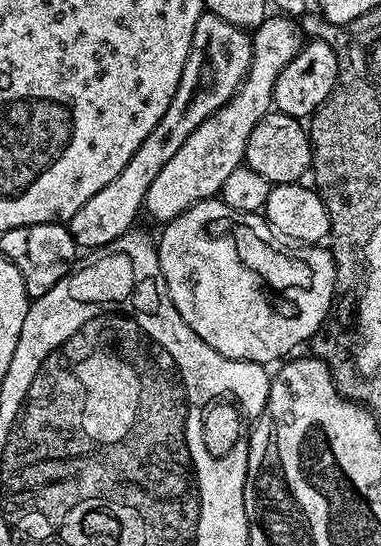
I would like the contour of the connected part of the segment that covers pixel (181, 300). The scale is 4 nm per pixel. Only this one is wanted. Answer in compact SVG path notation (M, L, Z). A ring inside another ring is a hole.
M221 199L200 201L196 202L190 209L185 210L174 221L167 222L161 231L163 231L162 238L159 236L156 244L158 258L160 259L160 271L164 275L168 295L172 299L176 311L180 311L184 323L188 323L188 327L192 327L192 331L196 331L196 335L200 335L200 339L204 339L204 343L208 343L208 347L212 347L220 355L231 357L234 361L267 363L266 361L275 360L274 362L277 362L279 359L285 358L291 351L294 351L289 351L289 349L294 349L297 345L304 344L305 341L307 344L313 338L315 331L321 327L322 322L325 321L326 314L330 312L330 304L334 302L336 271L338 270L334 265L333 252L321 244L299 244L297 247L286 247L290 249L282 250L280 246L274 245L276 234L261 212L238 212L226 205Z

